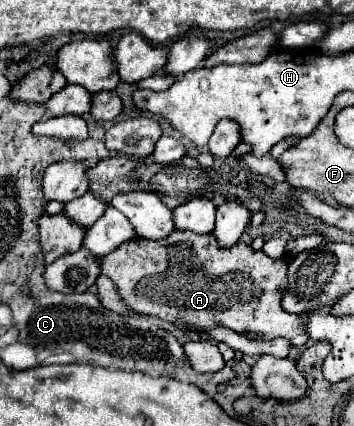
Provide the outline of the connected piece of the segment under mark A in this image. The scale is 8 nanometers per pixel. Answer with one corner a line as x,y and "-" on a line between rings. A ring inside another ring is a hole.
173,230
171,236
163,240
129,240
111,254
101,256
99,266
119,286
121,298
133,312
159,316
167,322
179,318
193,328
213,328
215,324
223,324
239,334
267,340
283,336
293,346
303,346
307,342
307,332
303,328
307,314
289,314
281,308
281,296
287,288
287,258
271,260
263,252
253,252
249,244
237,242
231,248
221,250
213,234

